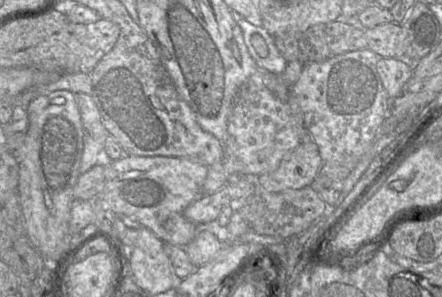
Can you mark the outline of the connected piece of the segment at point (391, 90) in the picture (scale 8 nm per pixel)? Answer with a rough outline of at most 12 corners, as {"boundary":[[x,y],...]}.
{"boundary":[[379,58],[376,70],[391,101],[413,75],[399,58]]}

